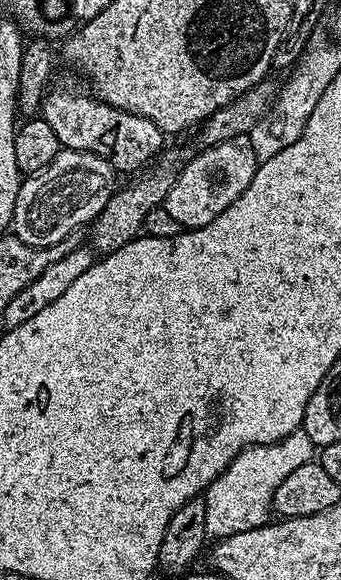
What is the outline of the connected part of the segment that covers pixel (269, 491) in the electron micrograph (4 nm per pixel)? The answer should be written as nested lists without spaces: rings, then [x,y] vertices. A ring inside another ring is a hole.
[[[302,428],[295,430],[291,435],[287,435],[282,441],[276,441],[270,445],[253,445],[250,449],[242,451],[242,453],[209,484],[208,489],[206,489],[203,494],[205,510],[207,511],[206,538],[220,539],[222,537],[230,537],[239,531],[251,531],[266,524],[271,517],[273,496],[275,495],[275,489],[279,487],[279,483],[283,483],[283,479],[287,479],[287,475],[291,475],[291,471],[295,471],[295,467],[303,467],[303,463],[314,460],[314,457],[315,447]]]

